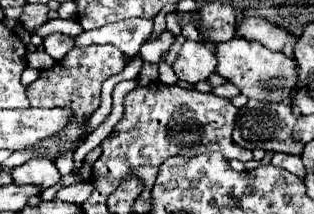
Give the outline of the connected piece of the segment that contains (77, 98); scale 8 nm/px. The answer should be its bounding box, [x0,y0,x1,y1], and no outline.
[27,46,125,160]

